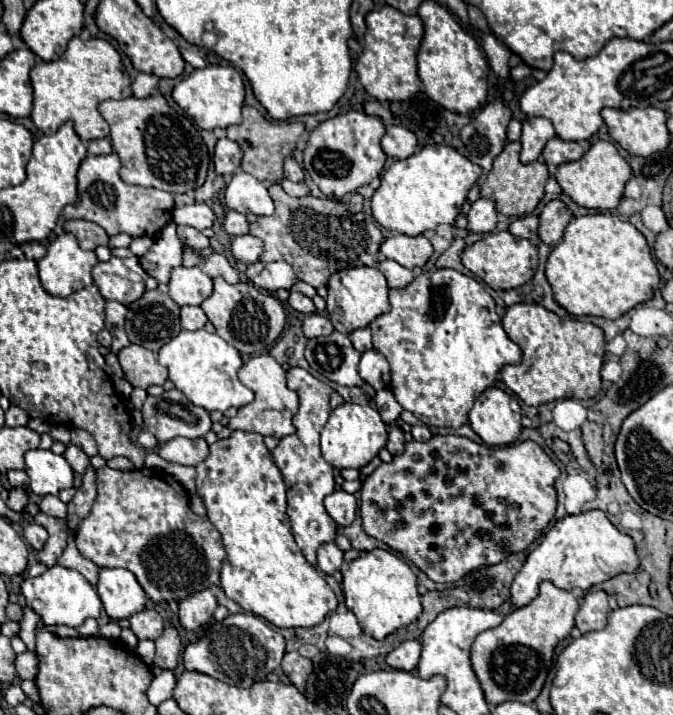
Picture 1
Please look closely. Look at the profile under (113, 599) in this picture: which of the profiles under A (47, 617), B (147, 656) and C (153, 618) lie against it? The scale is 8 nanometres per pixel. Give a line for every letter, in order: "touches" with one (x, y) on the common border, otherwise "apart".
A: touches (99, 596)
B: apart
C: touches (137, 612)

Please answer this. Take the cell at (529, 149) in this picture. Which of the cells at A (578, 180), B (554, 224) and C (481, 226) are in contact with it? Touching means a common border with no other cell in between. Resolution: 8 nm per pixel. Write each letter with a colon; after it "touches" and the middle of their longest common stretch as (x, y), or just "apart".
A: apart
B: apart
C: apart

